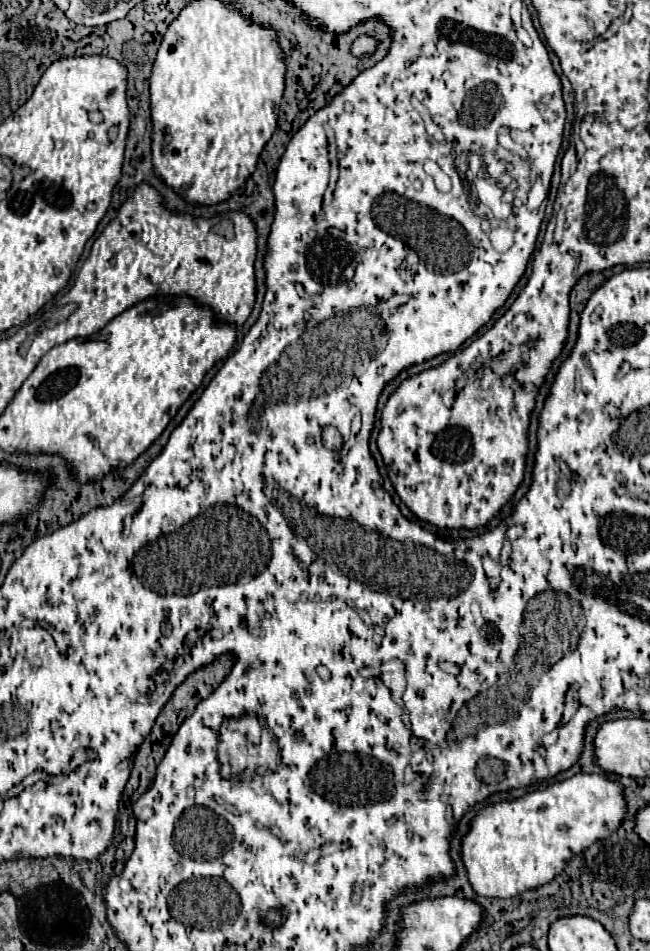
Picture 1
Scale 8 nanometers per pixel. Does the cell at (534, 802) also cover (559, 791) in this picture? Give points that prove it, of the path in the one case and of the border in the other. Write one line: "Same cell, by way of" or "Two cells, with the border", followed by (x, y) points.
Same cell, by way of (540, 797)

